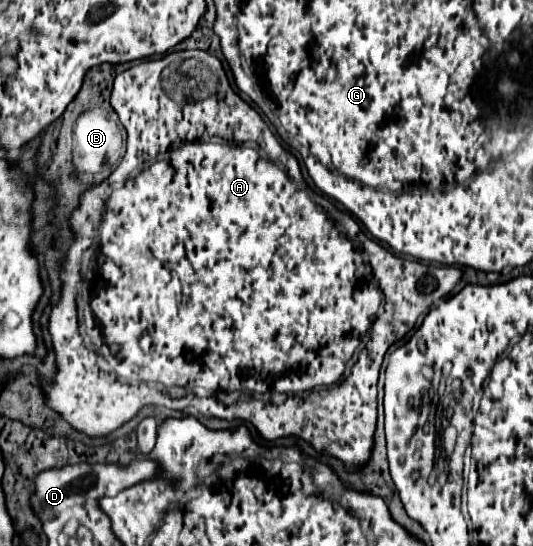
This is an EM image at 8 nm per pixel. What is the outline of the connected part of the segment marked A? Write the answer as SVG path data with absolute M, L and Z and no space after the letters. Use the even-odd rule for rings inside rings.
M198 49L176 51L176 53L170 53L162 59L142 61L142 63L118 73L114 77L114 85L112 85L112 93L110 93L110 105L114 107L114 111L120 117L120 123L128 131L126 155L120 161L118 169L112 173L112 177L108 177L100 185L92 185L88 191L84 191L80 195L78 207L68 217L68 225L72 229L74 241L68 245L64 253L64 263L62 263L62 271L60 271L61 299L52 307L50 319L48 319L48 331L50 331L52 349L56 355L56 375L48 381L42 381L42 385L40 385L44 399L46 399L46 407L56 411L78 433L84 433L88 437L106 437L106 435L114 433L118 427L122 427L126 421L130 421L144 405L150 405L150 403L152 405L164 405L164 399L168 399L168 403L166 403L168 409L182 411L186 407L194 407L204 417L218 417L218 419L226 419L226 421L244 419L244 421L252 423L262 433L262 439L266 439L266 441L274 441L274 439L290 437L290 435L302 437L320 455L336 457L338 461L342 461L346 471L352 473L352 471L362 469L368 463L372 447L374 447L374 431L376 431L377 424L378 373L380 373L384 353L388 351L388 347L392 343L400 341L416 325L416 319L422 313L426 313L436 299L446 297L458 285L464 271L458 267L438 267L432 263L420 263L420 261L410 261L410 259L402 259L402 257L392 255L380 243L362 235L360 225L350 217L350 213L336 209L334 203L312 193L310 187L306 185L304 177L300 175L298 159L278 143L278 139L268 129L268 125L262 121L258 111L254 107L250 107L246 101L242 101L238 93L234 93L234 89L228 83L228 77L226 77L226 71L224 71L220 59L206 53L206 51L198 51ZM202 131L208 131L210 137L218 137L226 143L200 141ZM184 133L194 133L196 137L192 141L184 141ZM88 249L92 249L92 251L96 249L92 259L90 259L90 265L88 265L92 277L86 283L90 285L88 287L90 289L90 307L92 307L92 313L96 315L96 325L100 327L104 343L110 349L116 349L116 359L132 363L144 375L142 381L156 381L156 383L162 383L162 387L154 387L154 391L150 391L148 383L127 384L124 382L124 378L127 377L124 368L120 372L121 377L100 372L96 366L97 354L84 347L83 338L76 331L76 327L78 327L76 307L78 295L75 284L82 281L82 253ZM366 335L370 335L370 341L360 351L358 361L352 367L352 377L348 377L338 387L308 393L314 387L334 385L344 375L346 363L352 359L354 351L362 343L362 337L366 337ZM216 395L236 395L236 401L226 405L226 403L218 401ZM330 395L334 397L334 405L326 407L332 401Z

